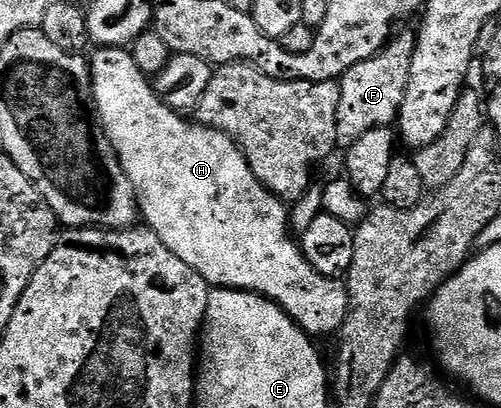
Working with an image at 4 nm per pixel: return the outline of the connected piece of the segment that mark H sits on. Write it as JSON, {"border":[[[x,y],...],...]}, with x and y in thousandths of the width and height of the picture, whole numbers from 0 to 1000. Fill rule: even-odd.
{"border":[[[198,118],[192,130],[190,140],[186,135],[180,140],[178,154],[182,159],[182,233],[186,238],[186,265],[194,277],[194,304],[202,316],[204,331],[206,324],[214,331],[212,350],[234,377],[250,426],[265,456],[269,488],[277,493],[283,547],[299,559],[313,583],[321,583],[321,593],[329,593],[329,603],[337,603],[337,613],[345,613],[345,623],[353,623],[353,632],[361,632],[361,642],[369,642],[369,652],[385,652],[385,662],[393,662],[393,672],[401,672],[401,681],[409,681],[415,699],[439,706],[481,706],[487,716],[511,716],[517,725],[531,730],[531,735],[541,735],[553,750],[561,750],[569,760],[569,770],[577,770],[577,779],[587,784],[623,828],[653,824],[659,814],[663,819],[675,816],[693,777],[691,694],[683,684],[661,686],[653,676],[633,672],[633,662],[625,662],[625,652],[617,652],[617,642],[605,627],[603,605],[591,591],[587,598],[573,581],[573,569],[577,571],[575,502],[559,490],[557,483],[545,478],[509,434],[497,397],[489,387],[489,377],[469,355],[467,343],[457,341],[447,324],[437,324],[431,314],[411,314],[407,304],[399,304],[371,282],[345,272],[311,230],[307,203],[293,184],[281,172],[273,172],[273,152],[265,152],[265,142],[253,118]]]}

